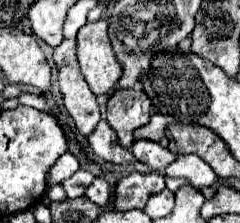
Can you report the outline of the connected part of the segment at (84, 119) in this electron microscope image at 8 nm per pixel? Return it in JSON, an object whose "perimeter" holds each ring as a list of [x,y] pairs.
{"perimeter":[[[74,38],[64,40],[54,50],[54,62],[58,66],[58,84],[62,90],[64,106],[74,118],[78,132],[90,136],[100,122],[100,104],[78,68]]]}

